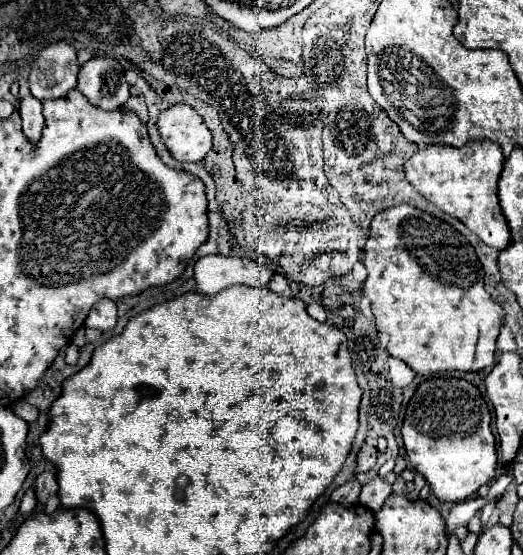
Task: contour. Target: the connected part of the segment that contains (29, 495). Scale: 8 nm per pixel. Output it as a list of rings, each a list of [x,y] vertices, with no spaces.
[[[33,488],[25,490],[25,494],[23,494],[23,498],[21,498],[21,512],[23,512],[23,514],[29,514],[29,512],[33,512],[35,504],[37,504],[35,490],[33,490]]]

